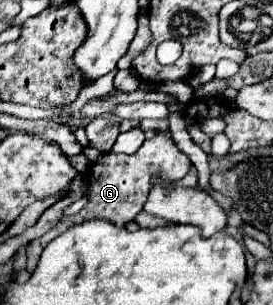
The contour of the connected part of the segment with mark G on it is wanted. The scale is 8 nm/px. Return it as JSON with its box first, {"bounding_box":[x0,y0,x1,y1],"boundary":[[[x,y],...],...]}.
{"bounding_box":[27,131,191,273],"boundary":[[[163,131],[155,133],[155,137],[145,139],[145,143],[139,147],[137,153],[133,155],[117,155],[117,153],[103,153],[99,157],[99,161],[95,161],[89,169],[89,183],[87,183],[87,197],[89,203],[73,217],[63,217],[49,233],[45,233],[43,237],[31,241],[27,245],[27,271],[33,273],[37,267],[37,261],[41,257],[41,251],[61,233],[65,233],[69,227],[79,225],[87,219],[107,219],[111,221],[115,227],[125,227],[125,223],[133,221],[135,215],[143,209],[149,189],[151,189],[151,175],[161,175],[167,181],[175,181],[187,175],[187,171],[191,169],[191,159],[187,153],[183,153],[177,143],[165,135]]]}

